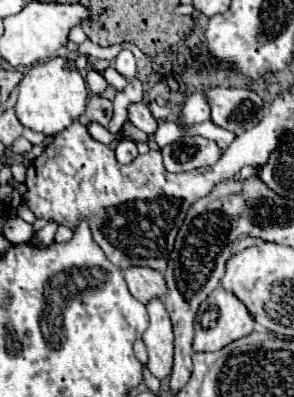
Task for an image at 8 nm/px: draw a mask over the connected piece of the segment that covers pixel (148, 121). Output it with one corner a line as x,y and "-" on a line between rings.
142,102
142,104
134,104
134,106
128,108
128,120
130,120
134,126
138,126
140,130
144,130
146,134
156,132
156,128
158,128
156,118
152,116
152,112
148,110
148,106
146,106
144,102

